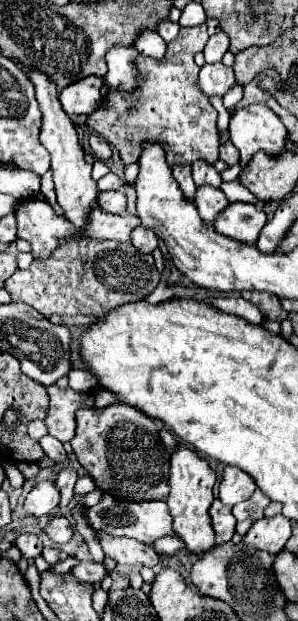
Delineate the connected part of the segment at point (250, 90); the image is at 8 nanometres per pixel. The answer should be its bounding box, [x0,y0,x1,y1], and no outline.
[230,79,278,115]

